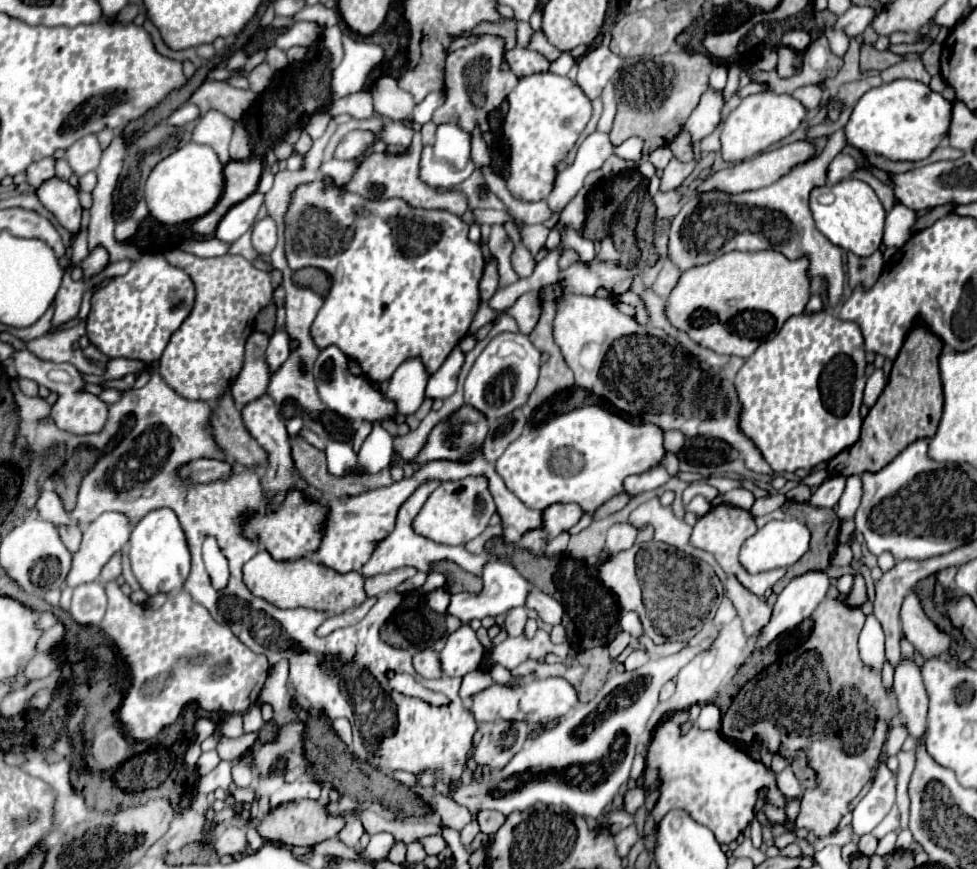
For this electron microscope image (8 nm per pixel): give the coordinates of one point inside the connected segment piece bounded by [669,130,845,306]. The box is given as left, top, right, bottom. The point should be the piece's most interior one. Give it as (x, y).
(709, 225)

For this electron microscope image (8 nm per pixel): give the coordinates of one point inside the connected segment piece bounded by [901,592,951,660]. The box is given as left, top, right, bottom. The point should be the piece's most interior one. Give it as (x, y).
(929, 641)

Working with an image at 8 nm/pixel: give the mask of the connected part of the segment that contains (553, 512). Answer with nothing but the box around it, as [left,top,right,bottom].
[543,504,585,538]

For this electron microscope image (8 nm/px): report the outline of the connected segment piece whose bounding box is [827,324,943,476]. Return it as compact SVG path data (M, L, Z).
M915 324L903 342L899 356L893 362L889 382L879 396L877 404L869 410L863 420L861 436L855 446L843 450L837 458L827 464L829 476L853 476L863 472L877 472L887 466L905 446L919 438L931 438L937 430L943 412L943 388L939 378L939 354L943 350L943 340L935 336L927 326Z

